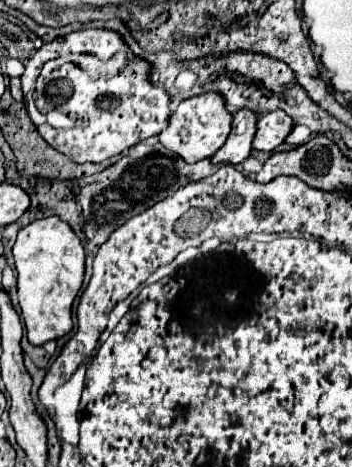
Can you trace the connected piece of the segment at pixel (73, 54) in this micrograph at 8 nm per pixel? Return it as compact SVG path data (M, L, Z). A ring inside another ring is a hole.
M93 29L93 31L81 31L85 33L85 43L81 43L81 39L77 41L77 35L71 33L65 39L59 37L51 43L45 43L27 63L25 63L25 73L21 75L21 88L25 97L25 107L27 113L31 117L31 121L35 123L37 131L41 133L41 137L55 147L59 153L71 157L75 163L99 163L105 161L109 157L119 155L121 151L137 145L139 141L151 137L151 135L159 135L167 123L169 123L169 95L165 89L157 89L149 83L149 71L151 65L145 61L137 61L133 59L131 51L123 45L123 39L115 33L115 31L103 31L103 29ZM113 45L117 45L117 53L125 53L127 63L121 69L105 69L99 67L99 63L93 61L109 61L115 57L113 53ZM99 67L107 73L93 73Z

